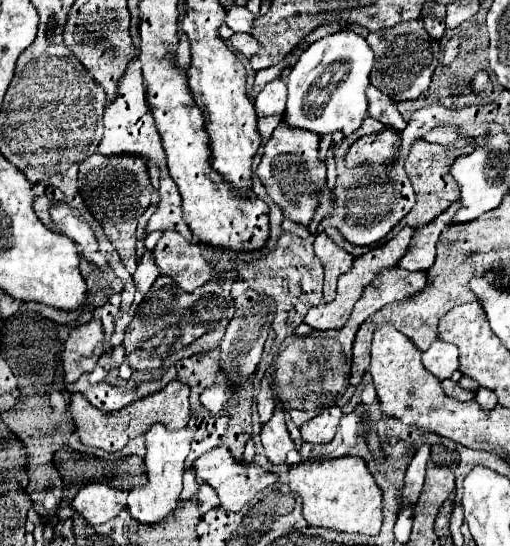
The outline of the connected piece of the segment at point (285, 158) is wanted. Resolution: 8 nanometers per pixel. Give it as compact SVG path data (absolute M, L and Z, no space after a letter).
M281 122L275 128L271 140L265 144L265 154L255 174L263 182L271 200L281 208L285 218L301 226L311 224L319 206L321 188L327 180L327 168L319 158L319 136L313 136L313 132L293 132L293 128L285 128Z

